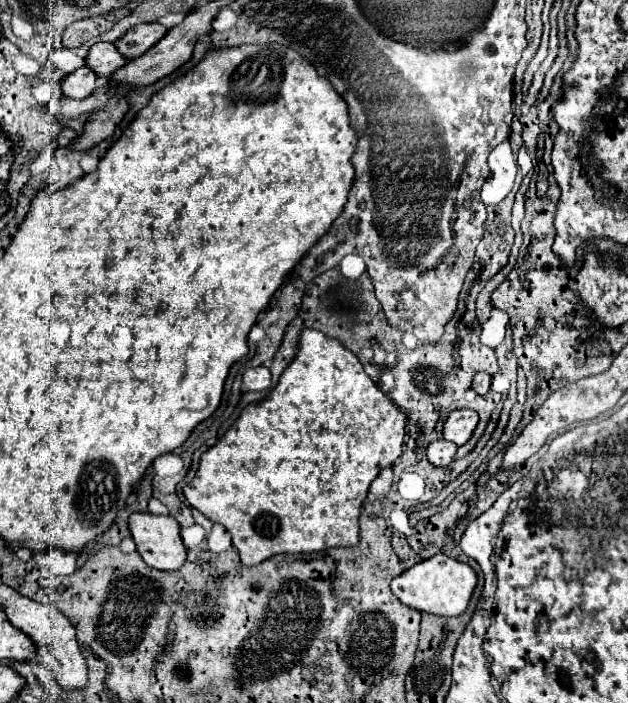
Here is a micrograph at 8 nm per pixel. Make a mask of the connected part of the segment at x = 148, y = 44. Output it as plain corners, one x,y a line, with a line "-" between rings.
141,23
129,29
115,45
127,59
135,59
149,51
155,43
159,43
165,37
165,33
167,27
161,23

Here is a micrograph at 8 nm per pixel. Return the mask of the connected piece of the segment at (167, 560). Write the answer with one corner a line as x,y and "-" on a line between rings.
133,513
129,517
129,529
139,555
149,567
177,571
185,565
187,549
179,535
179,523
173,517

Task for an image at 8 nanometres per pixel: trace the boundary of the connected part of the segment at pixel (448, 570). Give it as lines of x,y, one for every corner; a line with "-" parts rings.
437,553
431,559
425,559
415,567
407,569
405,573
401,573
399,577
395,577
391,581
391,591
397,595
397,599
403,605
413,607
421,613
457,617
467,609
475,585
477,585
477,575
467,563
451,559
445,553

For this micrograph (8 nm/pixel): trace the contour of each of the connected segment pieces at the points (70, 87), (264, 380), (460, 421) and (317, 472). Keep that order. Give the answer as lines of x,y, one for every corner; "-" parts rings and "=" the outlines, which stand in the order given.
81,67
75,73
71,73
71,75
65,77
61,89
63,89
65,97
85,99
85,97
89,97
95,91
97,81
99,81
97,75
89,67
=
267,367
247,369
243,375
243,387
247,391
265,391
271,387
271,371
=
457,409
445,421
443,437
447,441
453,441
455,445
465,445
471,439
471,435
473,435
473,431
477,427
477,421
479,421
477,411
473,411
473,409
=
303,331
301,335
301,345
299,345
299,355
295,361
283,371
279,383
275,389
271,389
271,395
267,395
263,401
247,405
241,413
241,417
233,423
233,427
225,433
223,439
217,441
211,449
207,449
201,455
201,463
197,469
195,479
183,487
189,497
189,505
197,511
201,511
207,519
213,523
223,525
231,537
233,537
233,547
241,555
241,563
247,567
259,565
265,559
279,555
279,553
315,553
323,549
333,549
333,547
355,547
359,543
359,515
361,515
361,505
369,493
369,487
373,479
387,467
395,463
395,459
401,457
403,453
403,443
405,443
405,425
407,419
399,411
399,407
369,379
365,373
361,361
357,355
353,355
347,347
341,345
339,339
329,337
321,331

